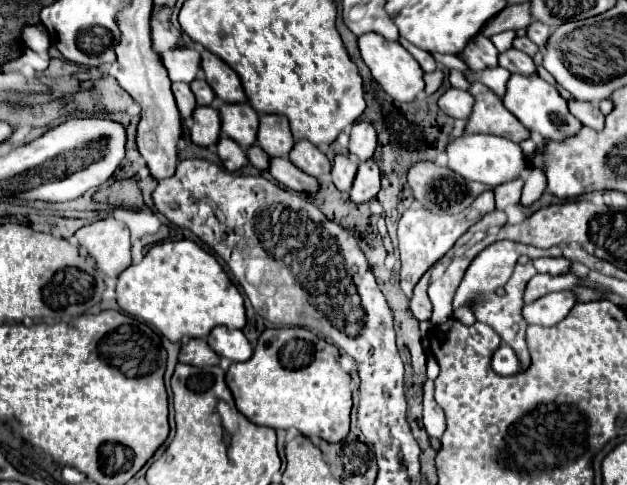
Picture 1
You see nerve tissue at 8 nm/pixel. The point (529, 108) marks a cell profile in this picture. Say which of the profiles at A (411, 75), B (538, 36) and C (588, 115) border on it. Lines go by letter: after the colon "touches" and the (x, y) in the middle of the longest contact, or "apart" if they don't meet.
A: apart
B: apart
C: touches (572, 114)

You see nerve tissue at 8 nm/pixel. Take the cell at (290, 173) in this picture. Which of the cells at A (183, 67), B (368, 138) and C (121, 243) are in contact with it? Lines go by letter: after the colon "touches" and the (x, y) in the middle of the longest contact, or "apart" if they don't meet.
A: apart
B: apart
C: apart

